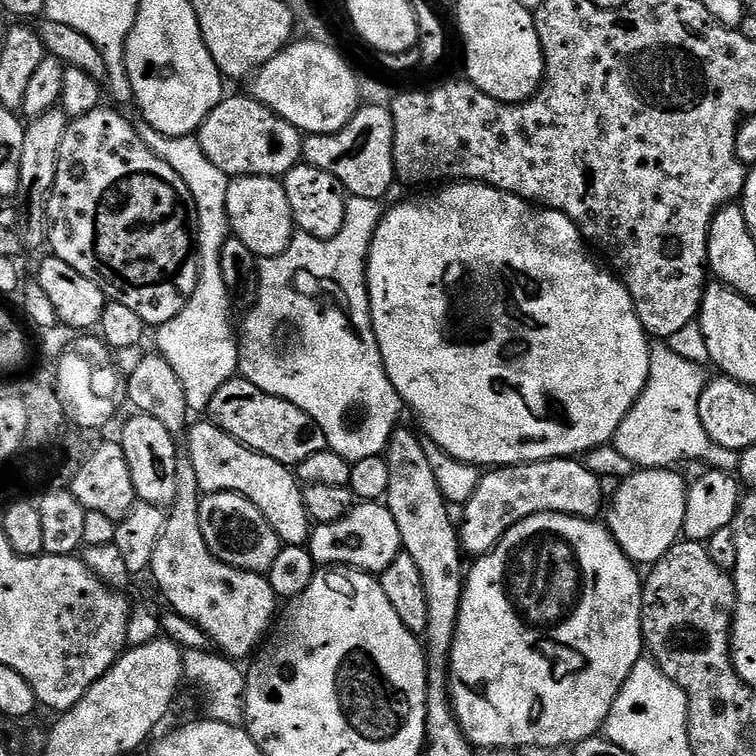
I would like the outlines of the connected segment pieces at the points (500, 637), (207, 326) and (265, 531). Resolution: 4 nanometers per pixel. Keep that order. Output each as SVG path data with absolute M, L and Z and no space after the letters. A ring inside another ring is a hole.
M484 555L479 557L480 568L484 572L475 572L469 567L466 572L464 582L464 592L460 595L460 613L456 619L456 637L452 643L450 653L450 707L458 721L461 731L467 737L470 745L480 748L560 748L563 744L575 746L581 740L589 739L588 728L592 724L603 725L604 719L608 716L610 706L614 698L620 692L621 686L626 682L626 678L634 670L634 666L642 659L645 651L644 635L640 632L640 598L642 595L642 576L637 565L631 560L624 564L624 572L635 572L632 575L632 596L536 596L540 590L532 592L520 592L516 588L516 580L512 580L512 588L504 588L504 584L496 584L496 588L488 588L488 560ZM560 616L560 630L552 632L548 626L556 626Z
M143 118L137 119L134 124L138 135L144 132L142 142L148 140L147 147L152 144L149 148L151 152L160 148L156 155L162 157L180 175L182 182L186 182L192 200L196 203L196 242L200 260L198 282L187 306L170 322L157 327L155 347L178 376L189 409L202 412L207 409L207 404L218 387L233 379L239 371L239 341L235 331L232 332L230 322L230 286L221 268L221 250L231 235L231 224L226 210L230 177L218 170L218 166L214 166L210 158L206 158L197 135L171 137L160 133L156 136L159 131L148 132L148 126L144 128L146 124ZM188 326L193 326L194 338L188 337L187 332L182 330Z
M209 492L212 497L208 504L200 501L200 529L202 538L206 538L206 546L218 559L231 568L243 572L259 572L266 574L270 566L274 566L274 558L278 558L282 542L278 534L266 522L262 510L254 506L242 494L237 492Z

